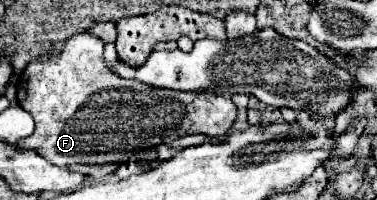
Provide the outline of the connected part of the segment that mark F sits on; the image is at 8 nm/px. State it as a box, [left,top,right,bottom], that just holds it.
[16,34,238,178]

